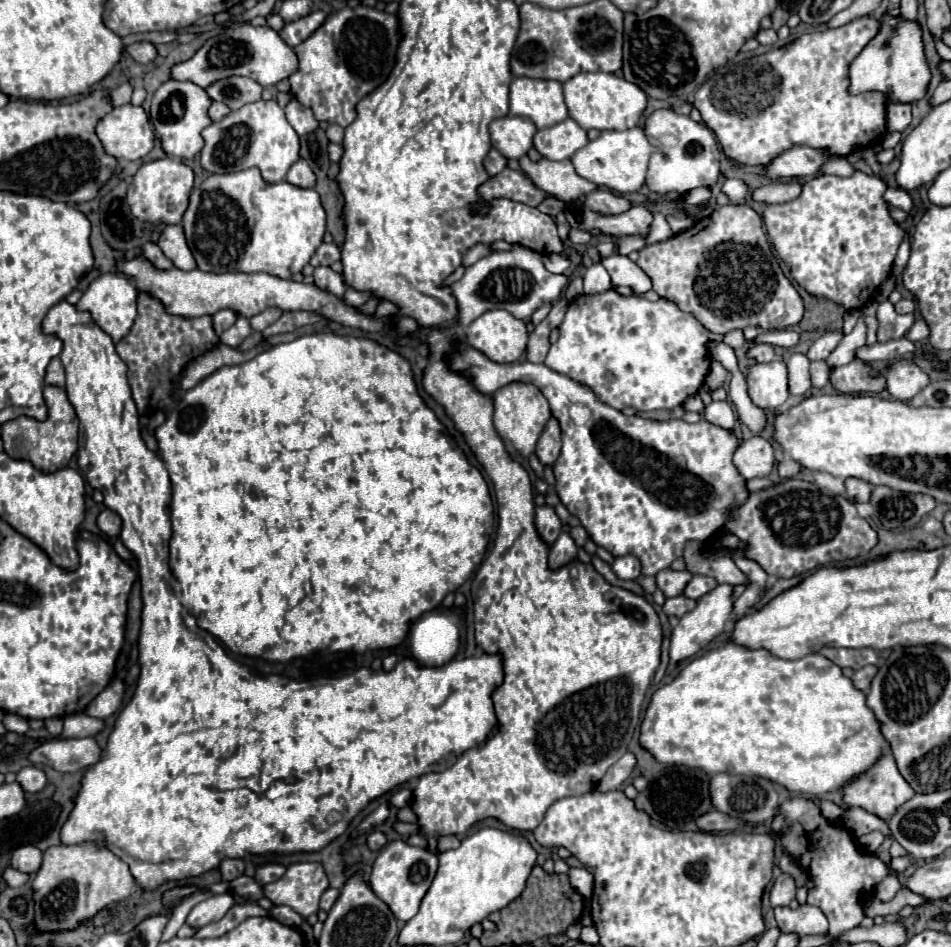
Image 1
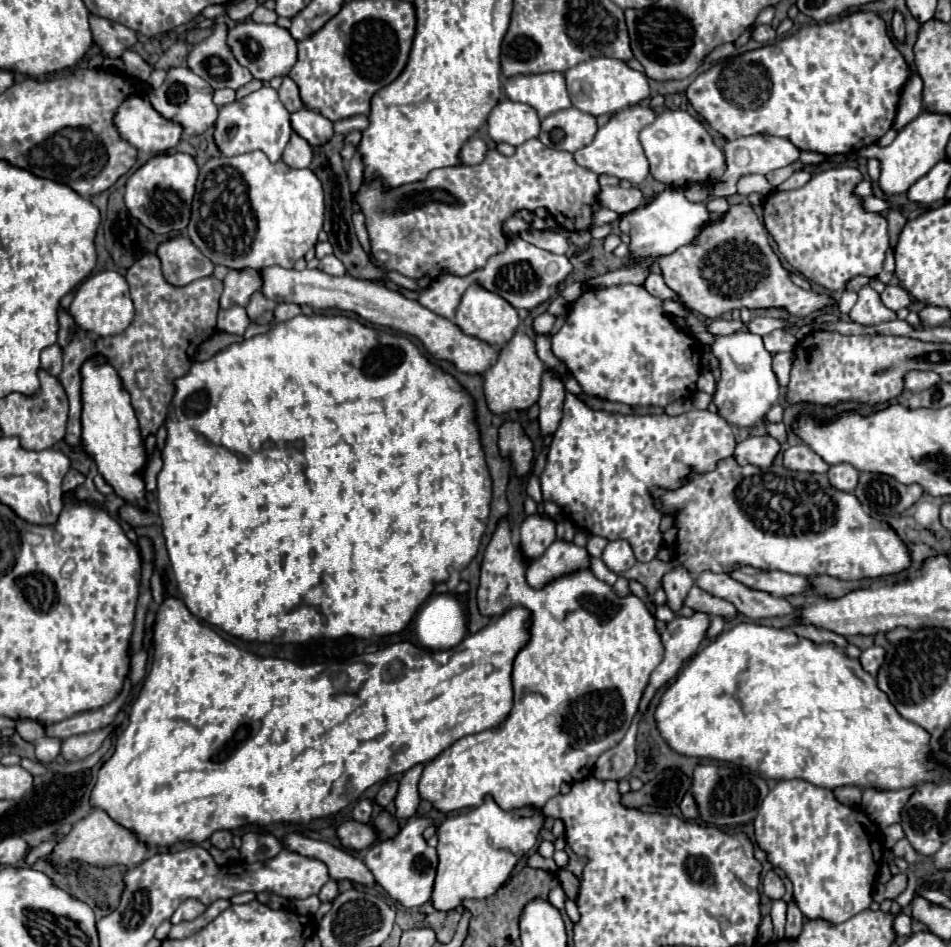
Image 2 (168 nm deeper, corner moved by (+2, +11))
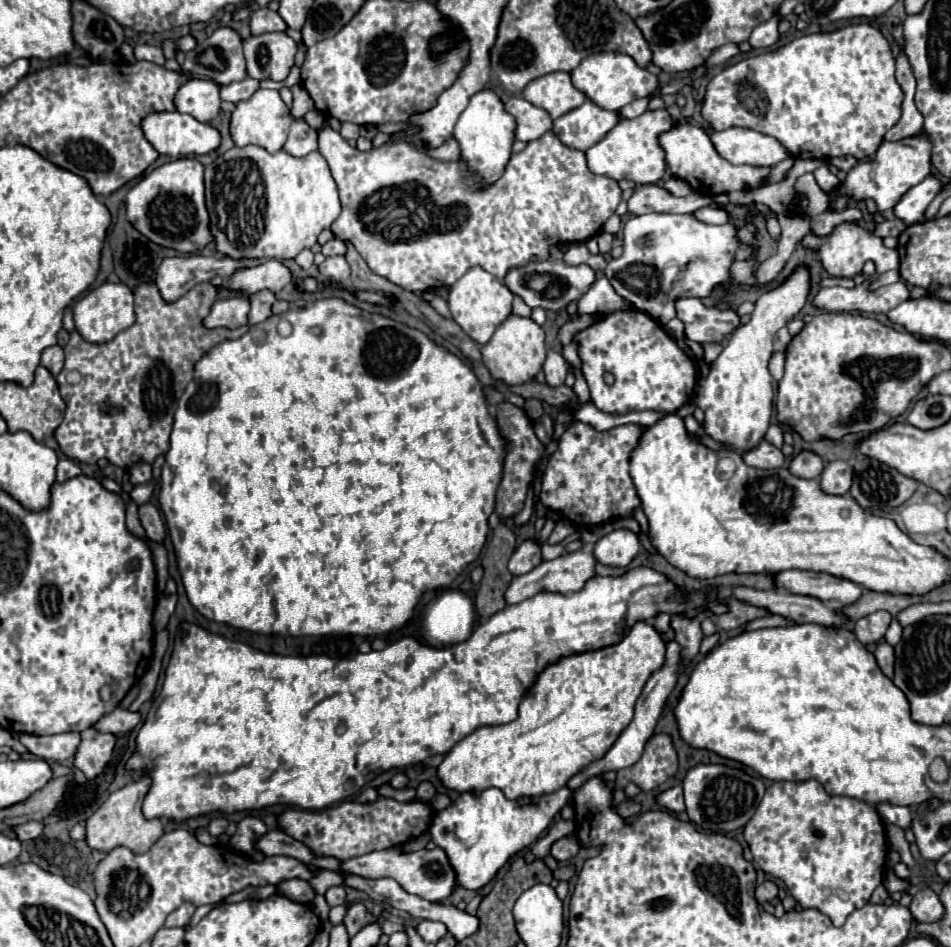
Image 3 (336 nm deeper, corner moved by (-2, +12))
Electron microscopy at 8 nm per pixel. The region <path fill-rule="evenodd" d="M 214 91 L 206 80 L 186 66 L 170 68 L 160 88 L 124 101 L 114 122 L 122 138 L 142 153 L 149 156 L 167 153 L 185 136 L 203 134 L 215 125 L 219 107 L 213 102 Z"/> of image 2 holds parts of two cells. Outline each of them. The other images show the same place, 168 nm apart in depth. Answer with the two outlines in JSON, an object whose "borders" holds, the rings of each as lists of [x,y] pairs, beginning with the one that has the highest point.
{"borders":[[[[183,66],[168,69],[164,84],[150,91],[148,95],[150,104],[157,112],[167,120],[178,122],[184,128],[184,136],[189,138],[189,136],[203,134],[215,125],[219,107],[216,107],[213,102],[214,91],[206,80]]],[[[148,94],[134,96],[124,101],[120,105],[118,112],[116,112],[114,122],[124,140],[127,140],[137,150],[149,156],[170,152],[171,148],[177,146],[180,140],[185,138],[184,128],[178,122],[167,120],[167,118],[160,115],[152,104],[150,104]]]]}

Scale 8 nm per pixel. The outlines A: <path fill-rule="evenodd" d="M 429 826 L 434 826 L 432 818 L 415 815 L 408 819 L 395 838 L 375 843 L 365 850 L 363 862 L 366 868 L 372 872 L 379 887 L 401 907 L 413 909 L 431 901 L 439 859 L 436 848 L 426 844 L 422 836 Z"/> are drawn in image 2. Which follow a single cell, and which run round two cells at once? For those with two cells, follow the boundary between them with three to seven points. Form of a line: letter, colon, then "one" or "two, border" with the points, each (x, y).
A: one

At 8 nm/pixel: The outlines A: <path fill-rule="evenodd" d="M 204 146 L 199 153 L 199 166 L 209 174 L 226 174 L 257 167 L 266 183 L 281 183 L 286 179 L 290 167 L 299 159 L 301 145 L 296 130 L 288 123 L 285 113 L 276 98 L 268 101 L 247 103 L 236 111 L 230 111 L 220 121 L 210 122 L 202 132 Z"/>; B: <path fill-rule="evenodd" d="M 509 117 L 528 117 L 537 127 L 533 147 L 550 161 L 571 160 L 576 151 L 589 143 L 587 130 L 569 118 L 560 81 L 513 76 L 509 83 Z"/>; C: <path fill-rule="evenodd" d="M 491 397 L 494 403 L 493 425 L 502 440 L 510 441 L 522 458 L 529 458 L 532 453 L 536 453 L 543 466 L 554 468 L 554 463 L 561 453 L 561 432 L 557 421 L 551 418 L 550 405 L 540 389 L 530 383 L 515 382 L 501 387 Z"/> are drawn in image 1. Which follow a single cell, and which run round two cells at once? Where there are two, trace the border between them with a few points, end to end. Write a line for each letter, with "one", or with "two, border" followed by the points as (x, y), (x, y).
A: one
B: two, border (568, 118), (566, 117), (549, 126), (537, 129)
C: two, border (550, 417), (537, 439), (535, 452)

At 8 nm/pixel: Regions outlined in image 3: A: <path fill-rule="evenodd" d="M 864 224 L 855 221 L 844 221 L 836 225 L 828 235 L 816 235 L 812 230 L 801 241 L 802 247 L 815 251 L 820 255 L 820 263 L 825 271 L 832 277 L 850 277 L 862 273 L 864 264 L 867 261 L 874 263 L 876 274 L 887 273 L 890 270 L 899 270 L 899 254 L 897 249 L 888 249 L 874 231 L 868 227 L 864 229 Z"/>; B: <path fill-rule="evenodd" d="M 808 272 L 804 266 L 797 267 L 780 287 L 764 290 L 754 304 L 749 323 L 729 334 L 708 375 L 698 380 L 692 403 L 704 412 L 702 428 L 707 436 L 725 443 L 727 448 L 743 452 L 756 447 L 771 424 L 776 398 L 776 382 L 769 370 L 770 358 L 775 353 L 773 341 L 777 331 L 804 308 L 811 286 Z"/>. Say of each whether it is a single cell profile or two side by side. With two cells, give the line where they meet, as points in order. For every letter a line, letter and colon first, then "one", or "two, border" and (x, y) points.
A: one
B: one

